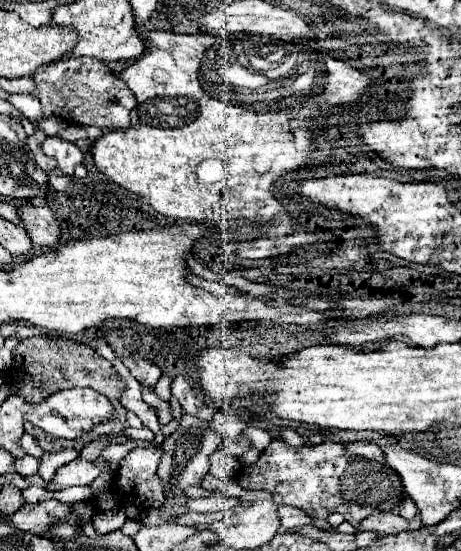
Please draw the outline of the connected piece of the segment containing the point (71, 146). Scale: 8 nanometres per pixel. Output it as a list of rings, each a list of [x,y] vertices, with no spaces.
[[[46,138],[42,144],[42,150],[44,150],[44,154],[54,156],[58,162],[58,168],[68,176],[72,176],[74,166],[80,164],[84,158],[84,154],[80,152],[80,148],[74,142],[68,142],[62,138]]]

